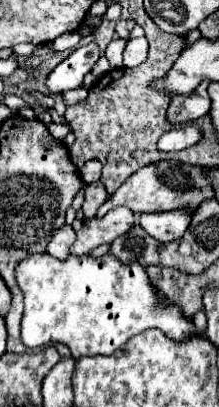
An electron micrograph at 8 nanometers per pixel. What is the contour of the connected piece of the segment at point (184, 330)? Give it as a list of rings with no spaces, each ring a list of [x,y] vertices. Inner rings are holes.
[[[47,252],[33,254],[21,260],[21,264],[17,264],[17,284],[25,296],[21,340],[29,348],[37,348],[51,342],[63,342],[69,346],[73,358],[79,360],[81,356],[97,356],[97,354],[109,356],[117,348],[121,348],[129,338],[147,328],[159,328],[173,340],[185,340],[191,334],[197,334],[193,322],[185,320],[175,304],[171,306],[163,304],[161,296],[157,296],[157,290],[149,284],[143,266],[139,264],[125,266],[111,254],[105,254],[101,258],[69,254],[67,260],[57,260]]]

